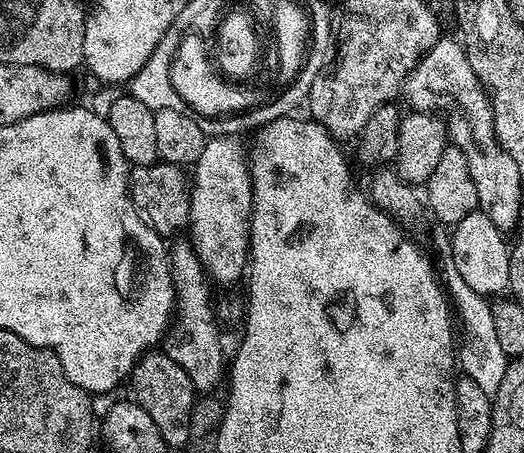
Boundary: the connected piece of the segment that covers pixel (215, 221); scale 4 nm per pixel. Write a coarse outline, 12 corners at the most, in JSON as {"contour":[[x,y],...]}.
{"contour":[[210,136],[191,168],[188,235],[210,281],[244,277],[247,144]]}

